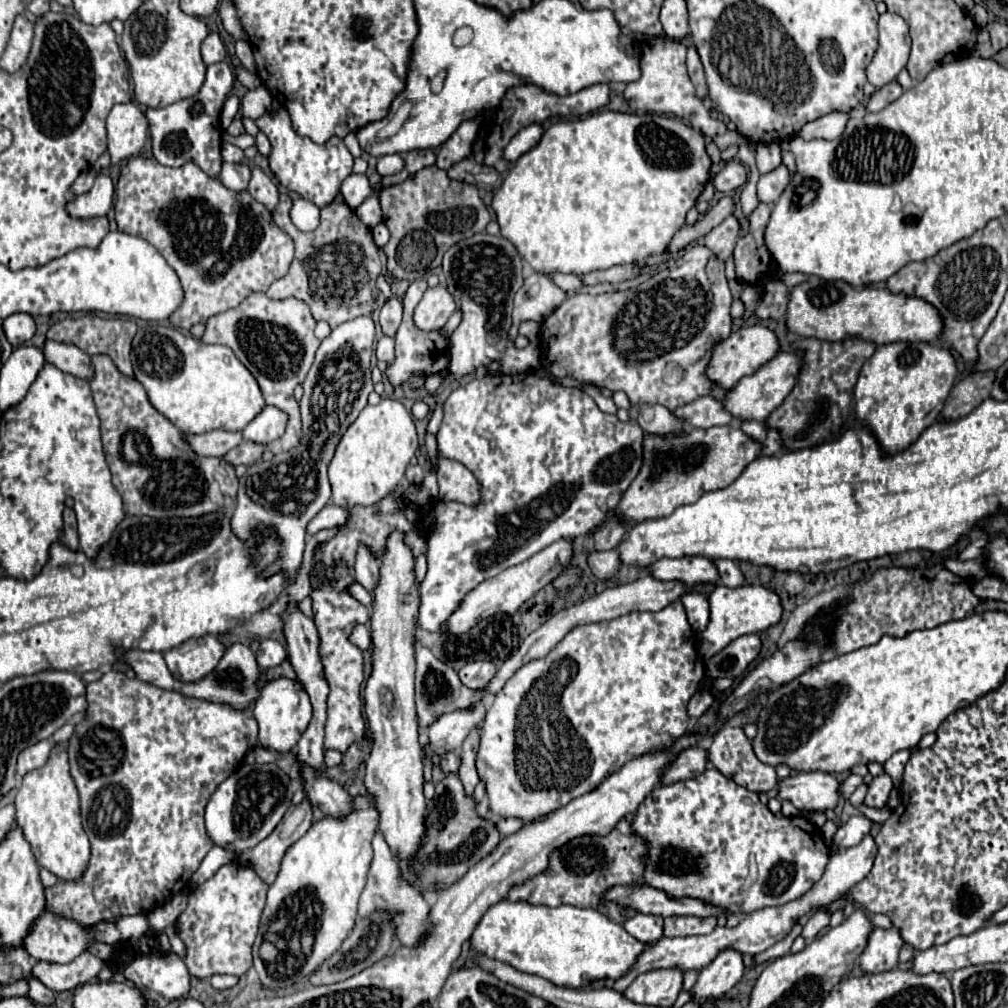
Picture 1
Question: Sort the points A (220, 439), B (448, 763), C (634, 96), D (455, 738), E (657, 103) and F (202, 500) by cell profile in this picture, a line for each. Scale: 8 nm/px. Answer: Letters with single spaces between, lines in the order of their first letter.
A
B
C E
D
F

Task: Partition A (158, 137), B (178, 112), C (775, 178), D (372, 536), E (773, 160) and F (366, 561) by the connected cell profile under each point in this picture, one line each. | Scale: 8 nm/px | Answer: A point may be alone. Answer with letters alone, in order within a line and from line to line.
A B
C
D
E
F

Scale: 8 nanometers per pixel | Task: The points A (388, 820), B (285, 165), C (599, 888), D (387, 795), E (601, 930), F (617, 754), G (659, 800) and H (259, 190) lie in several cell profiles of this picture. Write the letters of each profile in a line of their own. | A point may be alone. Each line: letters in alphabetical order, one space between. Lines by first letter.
A D
B
C
E
F
G
H

